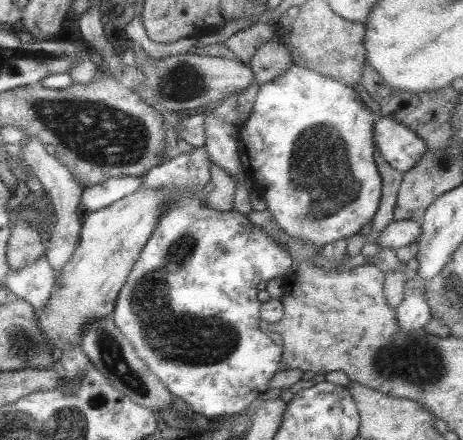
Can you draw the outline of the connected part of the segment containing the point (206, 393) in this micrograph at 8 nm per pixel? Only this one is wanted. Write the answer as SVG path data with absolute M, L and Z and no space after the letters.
M202 147L194 148L189 152L175 152L168 160L163 160L159 165L147 170L141 180L142 187L162 189L166 187L170 191L170 202L165 206L162 214L159 214L158 222L151 232L149 239L139 251L137 259L133 262L131 269L118 291L114 309L110 317L113 317L115 328L123 333L123 338L135 351L135 356L144 362L145 368L151 375L159 380L167 389L167 392L175 398L183 401L193 412L212 420L229 418L230 416L246 413L261 395L266 391L266 384L269 379L279 371L279 361L281 361L281 347L273 343L268 334L259 330L259 300L255 297L260 286L269 279L279 278L289 268L292 263L290 255L278 244L273 241L259 227L253 225L246 215L240 214L235 210L220 212L209 209L203 202L204 192L207 189L210 179L210 161Z

